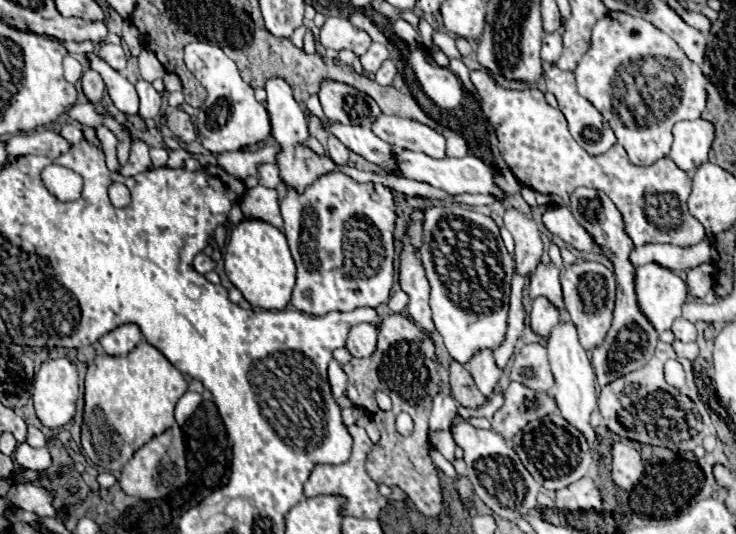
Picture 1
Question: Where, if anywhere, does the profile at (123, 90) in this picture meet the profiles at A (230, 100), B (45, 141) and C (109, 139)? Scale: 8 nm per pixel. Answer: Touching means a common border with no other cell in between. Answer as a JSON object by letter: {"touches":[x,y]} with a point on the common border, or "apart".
{"A":"apart","B":"apart","C":"apart"}

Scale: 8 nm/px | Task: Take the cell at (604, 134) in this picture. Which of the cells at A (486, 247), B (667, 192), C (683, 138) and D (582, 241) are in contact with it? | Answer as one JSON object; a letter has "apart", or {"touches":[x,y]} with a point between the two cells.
{"A":"apart","B":{"touches":[575,139]},"C":"apart","D":"apart"}

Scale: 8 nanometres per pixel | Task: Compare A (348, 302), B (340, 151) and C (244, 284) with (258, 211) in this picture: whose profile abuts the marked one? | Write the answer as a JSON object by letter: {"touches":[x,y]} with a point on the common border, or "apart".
{"A":{"touches":[280,213]},"B":"apart","C":{"touches":[264,220]}}

